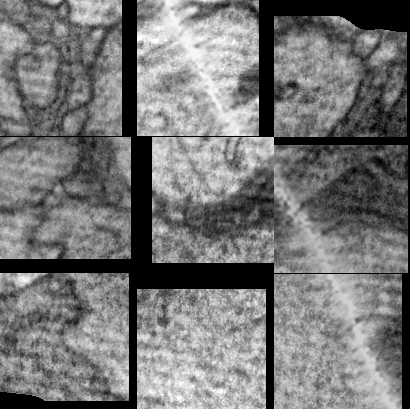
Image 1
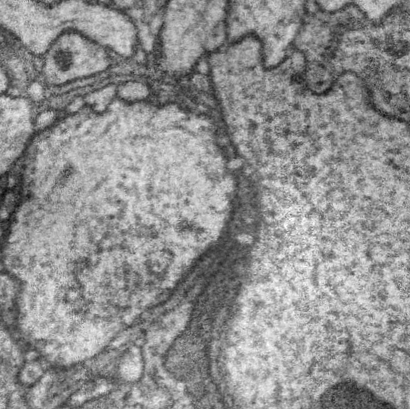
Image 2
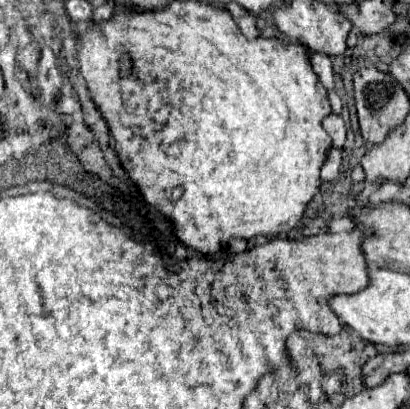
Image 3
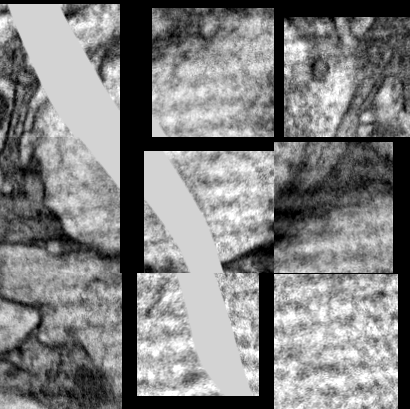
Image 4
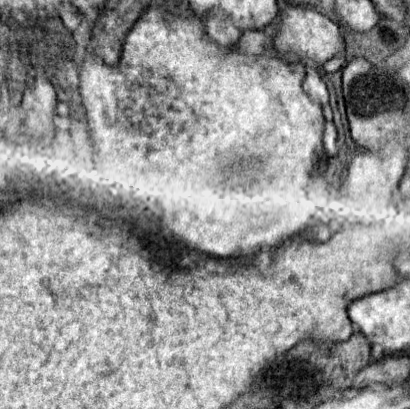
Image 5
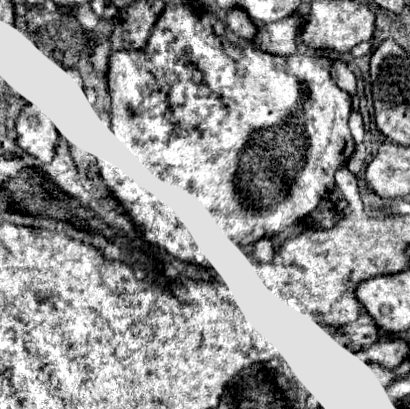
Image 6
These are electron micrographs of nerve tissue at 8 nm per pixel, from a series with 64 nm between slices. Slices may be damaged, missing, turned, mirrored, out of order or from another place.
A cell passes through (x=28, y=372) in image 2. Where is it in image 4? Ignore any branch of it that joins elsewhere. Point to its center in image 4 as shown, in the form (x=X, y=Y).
(x=359, y=25)

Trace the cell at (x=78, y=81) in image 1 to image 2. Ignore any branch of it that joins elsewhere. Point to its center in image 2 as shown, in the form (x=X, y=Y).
(x=100, y=100)

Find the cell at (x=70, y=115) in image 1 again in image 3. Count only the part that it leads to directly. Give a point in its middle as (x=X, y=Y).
(x=330, y=169)

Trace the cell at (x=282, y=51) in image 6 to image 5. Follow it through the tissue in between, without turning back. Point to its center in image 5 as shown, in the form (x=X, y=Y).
(x=252, y=41)

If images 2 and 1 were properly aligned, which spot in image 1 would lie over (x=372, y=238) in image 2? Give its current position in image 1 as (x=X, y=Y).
(x=233, y=378)

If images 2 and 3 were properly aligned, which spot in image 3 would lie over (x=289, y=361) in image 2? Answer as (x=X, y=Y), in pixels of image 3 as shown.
(x=35, y=256)

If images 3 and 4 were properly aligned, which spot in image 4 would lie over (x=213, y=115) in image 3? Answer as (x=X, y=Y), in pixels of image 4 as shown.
(x=243, y=110)

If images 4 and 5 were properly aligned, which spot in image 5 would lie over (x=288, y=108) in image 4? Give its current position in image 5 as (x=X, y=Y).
(x=149, y=102)

